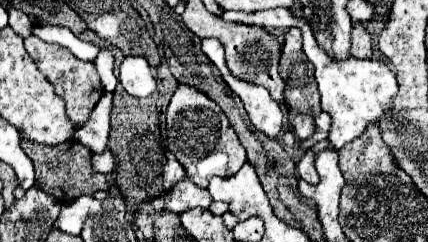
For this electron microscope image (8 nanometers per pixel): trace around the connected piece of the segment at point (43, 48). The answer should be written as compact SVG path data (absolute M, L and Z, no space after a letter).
M30 35L28 39L24 39L24 47L26 51L30 53L30 57L36 61L38 69L46 75L46 79L54 85L56 89L56 95L62 97L66 101L66 117L76 125L76 129L80 125L84 125L92 113L92 109L96 107L96 103L100 101L100 97L104 95L104 89L102 89L102 83L98 79L98 73L96 73L96 67L94 63L86 63L86 61L80 61L76 59L68 49L60 47L60 45L52 45L52 43L46 43L42 41L40 37L36 35Z

